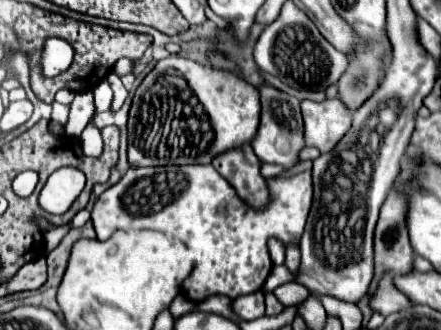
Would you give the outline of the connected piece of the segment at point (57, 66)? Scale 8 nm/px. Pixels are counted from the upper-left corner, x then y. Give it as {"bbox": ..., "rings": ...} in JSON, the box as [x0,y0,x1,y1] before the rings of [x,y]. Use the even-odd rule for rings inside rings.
{"bbox":[43,38,73,76],"rings":[[[49,38],[43,50],[43,74],[55,76],[69,68],[73,60],[73,48],[61,38]]]}

